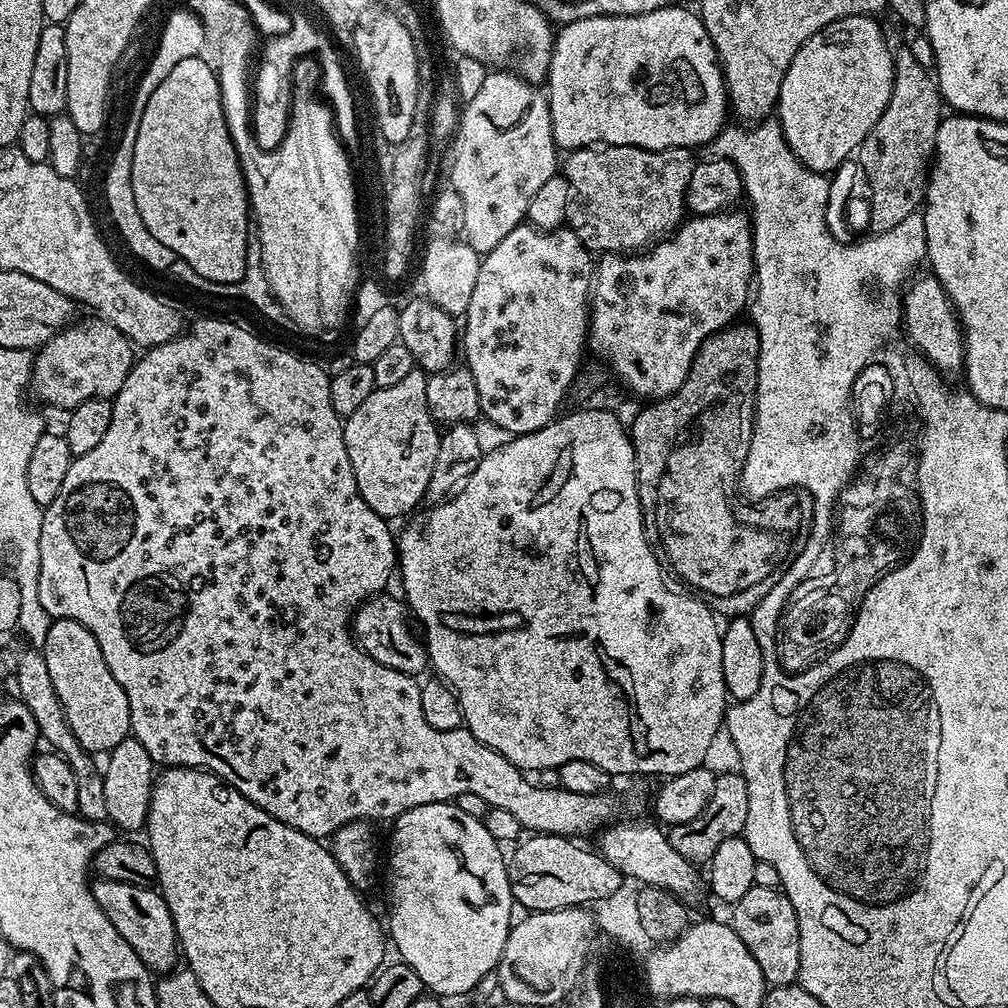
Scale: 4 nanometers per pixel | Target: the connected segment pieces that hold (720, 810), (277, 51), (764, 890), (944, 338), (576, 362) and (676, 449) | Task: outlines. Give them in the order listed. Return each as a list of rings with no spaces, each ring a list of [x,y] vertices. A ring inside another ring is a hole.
[[[736,770],[720,772],[705,809],[688,822],[671,825],[667,829],[668,841],[670,846],[674,846],[674,850],[678,850],[678,854],[682,854],[682,858],[686,858],[691,864],[707,865],[708,861],[714,858],[714,850],[718,850],[718,846],[722,846],[726,838],[734,838],[743,833],[746,814],[750,814],[750,794],[743,775]]]
[[[293,19],[286,34],[265,39],[264,54],[258,76],[252,86],[252,107],[250,110],[251,135],[262,151],[272,151],[282,143],[289,126],[292,112],[293,73],[296,63],[302,58],[327,50],[325,38],[308,20]]]
[[[753,886],[742,894],[737,904],[731,905],[730,923],[734,934],[742,938],[746,950],[754,954],[754,962],[762,970],[764,981],[770,986],[777,984],[795,984],[800,978],[800,935],[798,918],[790,898],[780,888]]]
[[[931,274],[918,276],[907,285],[902,296],[903,331],[908,331],[909,338],[920,347],[917,348],[919,355],[923,356],[929,364],[934,365],[937,372],[959,373],[964,367],[964,334],[956,310],[952,307],[946,290],[936,276]]]
[[[525,222],[510,230],[494,250],[483,253],[478,282],[462,320],[462,356],[474,374],[480,411],[487,419],[513,434],[536,432],[552,423],[586,356],[593,279],[593,253],[567,226],[541,230]]]
[[[748,322],[740,323],[733,323],[721,332],[706,337],[692,359],[692,369],[680,389],[674,394],[645,403],[645,408],[633,418],[632,424],[630,420],[630,435],[636,455],[636,489],[640,495],[640,510],[644,514],[644,533],[648,535],[653,552],[659,554],[663,563],[669,569],[672,567],[686,583],[701,588],[701,593],[707,594],[709,590],[714,590],[714,596],[717,596],[718,593],[732,588],[732,618],[739,617],[743,612],[751,613],[752,609],[761,603],[764,592],[766,596],[767,580],[786,574],[786,570],[806,546],[808,536],[812,533],[812,498],[807,494],[772,494],[764,498],[768,500],[762,501],[761,504],[743,504],[736,497],[736,480],[738,484],[744,471],[746,454],[750,450],[752,426],[756,415],[756,361],[760,359],[760,339],[755,327]]]

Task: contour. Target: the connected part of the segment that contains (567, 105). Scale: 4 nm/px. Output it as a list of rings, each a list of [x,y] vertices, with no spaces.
[[[673,6],[662,10],[650,10],[650,14],[633,16],[591,16],[563,25],[555,33],[552,42],[552,57],[548,67],[546,95],[550,110],[550,126],[557,149],[573,150],[596,145],[617,144],[618,146],[642,147],[648,151],[662,151],[667,148],[698,149],[699,144],[711,145],[712,141],[725,131],[724,115],[729,115],[728,90],[724,87],[724,73],[716,53],[714,42],[700,21],[699,15],[688,8]]]

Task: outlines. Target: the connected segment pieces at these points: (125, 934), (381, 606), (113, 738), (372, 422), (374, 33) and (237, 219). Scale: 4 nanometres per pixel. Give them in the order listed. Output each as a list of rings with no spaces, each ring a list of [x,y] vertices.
[[[99,878],[93,879],[90,884],[94,894],[94,902],[110,918],[114,930],[134,946],[134,954],[142,958],[148,971],[153,974],[170,973],[178,964],[178,941],[174,918],[168,909],[168,903],[155,887],[143,888],[130,886],[124,882],[110,882]]]
[[[388,595],[372,596],[356,609],[350,625],[352,635],[356,637],[356,643],[360,645],[363,652],[370,654],[370,658],[374,658],[374,662],[382,662],[382,666],[390,666],[390,670],[398,670],[407,676],[419,677],[420,671],[429,667],[425,641],[418,635],[417,629],[416,632],[412,629],[413,621],[410,619],[405,601],[399,595],[396,595],[397,597]]]
[[[53,619],[48,625],[42,651],[46,658],[46,670],[50,670],[50,679],[54,681],[54,690],[58,690],[58,702],[62,702],[66,722],[70,722],[70,730],[74,730],[78,742],[91,754],[111,752],[114,746],[118,746],[118,742],[125,740],[131,733],[130,706],[122,686],[118,686],[114,674],[110,674],[110,666],[106,666],[106,658],[102,658],[102,650],[98,650],[94,634],[73,620]]]
[[[417,370],[406,374],[406,378],[402,378],[402,382],[397,382],[395,386],[375,388],[370,398],[366,398],[366,402],[362,402],[354,414],[346,417],[343,426],[346,454],[350,454],[350,466],[366,506],[389,522],[395,521],[395,516],[414,511],[416,503],[427,497],[430,474],[434,474],[434,458],[438,458],[438,442],[442,435],[437,420],[426,406],[425,373]]]
[[[384,10],[380,14],[373,20],[357,23],[350,44],[352,48],[356,47],[356,60],[372,91],[376,124],[384,135],[383,139],[395,145],[406,139],[414,122],[414,108],[418,99],[418,62],[410,31],[391,12]]]
[[[183,59],[150,95],[134,127],[132,185],[134,202],[138,206],[138,214],[142,214],[142,222],[146,222],[146,230],[150,230],[158,242],[170,246],[177,260],[186,262],[194,274],[202,274],[202,278],[212,283],[238,283],[247,266],[250,205],[240,158],[223,114],[215,70],[205,59]]]

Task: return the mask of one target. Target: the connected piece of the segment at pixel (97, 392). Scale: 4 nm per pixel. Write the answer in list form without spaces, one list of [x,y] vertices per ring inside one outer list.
[[[88,318],[85,324],[73,322],[40,345],[32,362],[30,392],[44,404],[71,410],[87,400],[115,398],[134,363],[133,345],[105,320]]]

